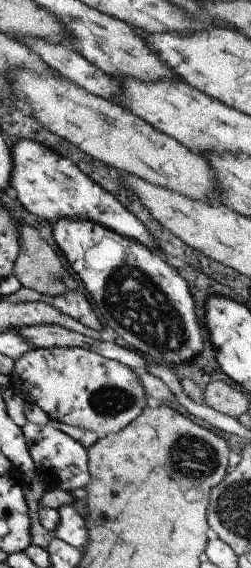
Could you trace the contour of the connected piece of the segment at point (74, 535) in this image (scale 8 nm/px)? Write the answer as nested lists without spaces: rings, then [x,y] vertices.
[[[62,503],[58,508],[58,524],[52,530],[53,538],[59,538],[74,548],[84,548],[88,542],[88,532],[84,519],[72,503]]]

